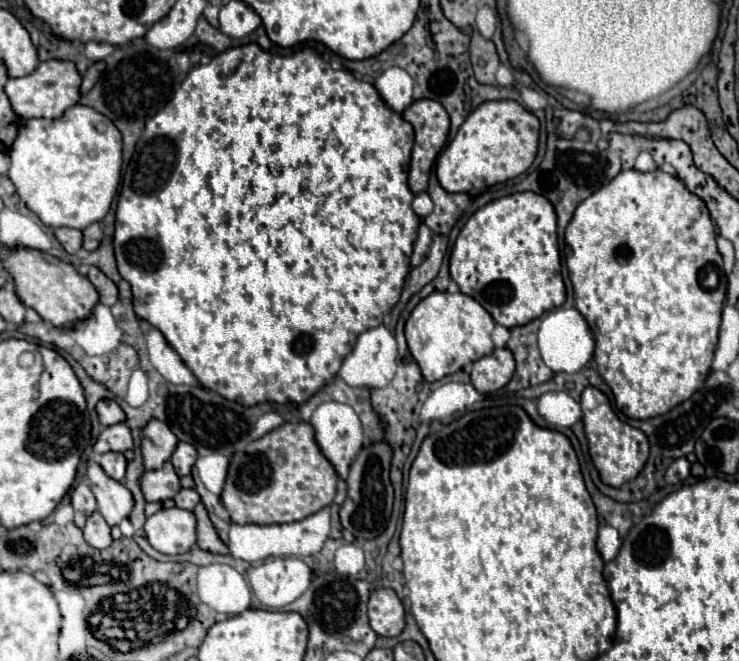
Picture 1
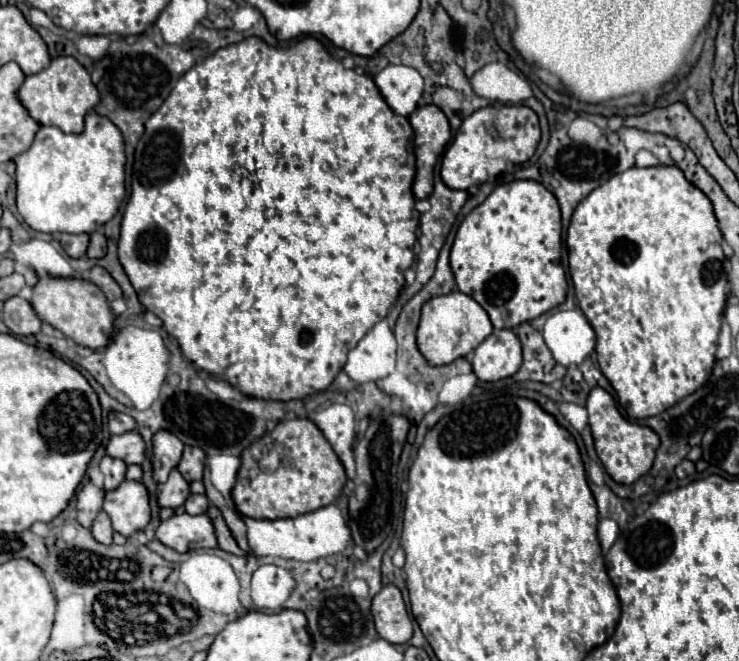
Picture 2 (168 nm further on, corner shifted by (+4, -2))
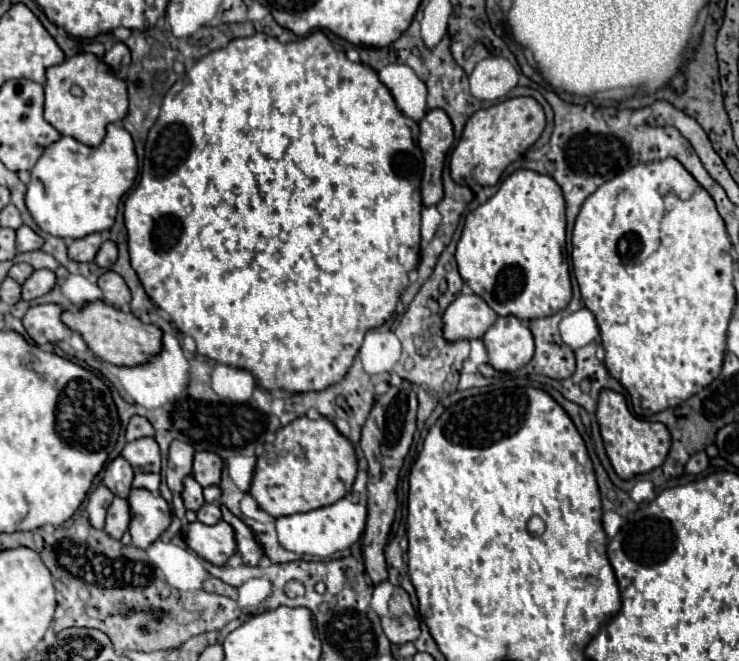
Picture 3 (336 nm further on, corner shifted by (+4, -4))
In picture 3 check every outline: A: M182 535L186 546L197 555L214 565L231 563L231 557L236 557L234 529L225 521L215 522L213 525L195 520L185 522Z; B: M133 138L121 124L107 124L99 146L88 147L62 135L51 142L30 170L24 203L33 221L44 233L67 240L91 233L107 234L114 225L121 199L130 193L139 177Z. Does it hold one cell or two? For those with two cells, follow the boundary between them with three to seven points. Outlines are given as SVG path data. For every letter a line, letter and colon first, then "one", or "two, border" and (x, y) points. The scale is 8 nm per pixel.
A: one
B: one

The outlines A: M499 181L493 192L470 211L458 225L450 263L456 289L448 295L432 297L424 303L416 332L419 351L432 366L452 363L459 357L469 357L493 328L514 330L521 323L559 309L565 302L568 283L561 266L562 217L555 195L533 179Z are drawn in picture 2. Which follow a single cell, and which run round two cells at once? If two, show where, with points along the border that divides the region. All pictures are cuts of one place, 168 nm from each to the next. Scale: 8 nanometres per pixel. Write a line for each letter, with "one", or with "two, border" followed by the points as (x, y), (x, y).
A: two, border (456, 289), (468, 294), (486, 312), (493, 327)

